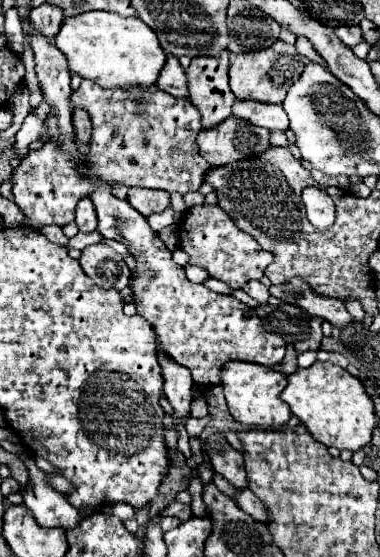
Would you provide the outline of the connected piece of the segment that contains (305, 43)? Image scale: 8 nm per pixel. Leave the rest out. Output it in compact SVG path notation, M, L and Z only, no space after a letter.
M299 36L299 38L297 38L297 42L295 42L295 48L297 48L297 52L299 52L301 56L307 56L309 60L313 60L313 62L317 62L317 64L323 64L323 58L315 52L313 44L311 44L307 38Z

